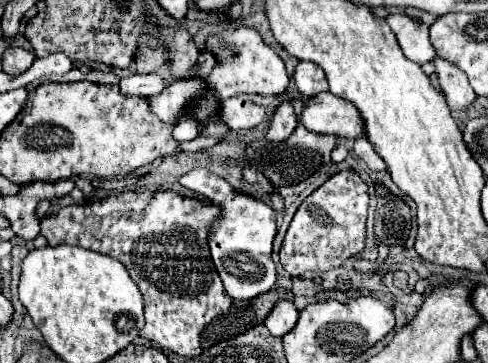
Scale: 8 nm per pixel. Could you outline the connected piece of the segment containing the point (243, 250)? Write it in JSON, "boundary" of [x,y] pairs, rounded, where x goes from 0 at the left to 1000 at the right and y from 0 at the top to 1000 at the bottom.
{"boundary":[[[420,466],[375,482],[367,501],[383,521],[420,537],[457,576],[457,598],[428,636],[428,686],[465,813],[482,829],[502,829],[527,818],[531,807],[555,802],[568,774],[564,725],[555,719],[555,669],[564,653],[564,581],[533,548],[494,532],[482,537],[477,515],[461,493],[432,482]]]}

